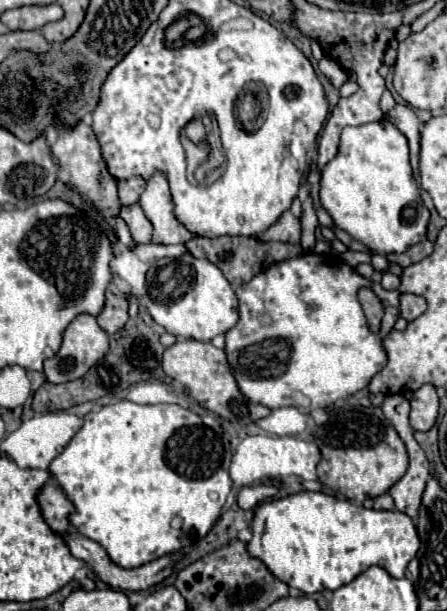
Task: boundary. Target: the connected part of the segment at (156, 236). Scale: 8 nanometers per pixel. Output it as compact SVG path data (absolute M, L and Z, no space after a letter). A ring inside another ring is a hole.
M155 172L147 182L141 196L141 208L153 224L153 244L185 244L197 236L177 220L173 212L175 206L171 200L169 182L163 172Z

